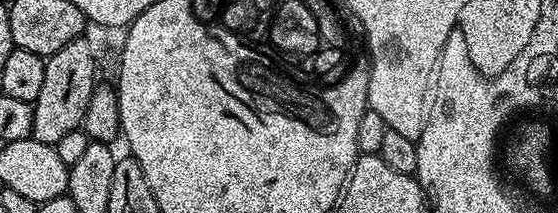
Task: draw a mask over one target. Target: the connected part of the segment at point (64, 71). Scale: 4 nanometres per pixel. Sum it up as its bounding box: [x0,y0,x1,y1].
[32,37,95,131]

